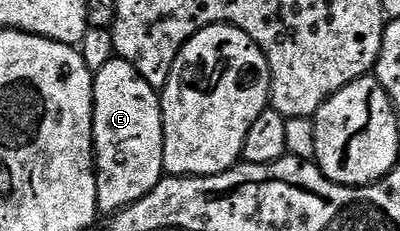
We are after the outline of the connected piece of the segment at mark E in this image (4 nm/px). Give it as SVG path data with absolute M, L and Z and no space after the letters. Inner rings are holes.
M119 58L95 69L92 85L92 142L98 186L96 206L101 213L111 214L150 194L166 175L161 93L149 86L133 64Z

